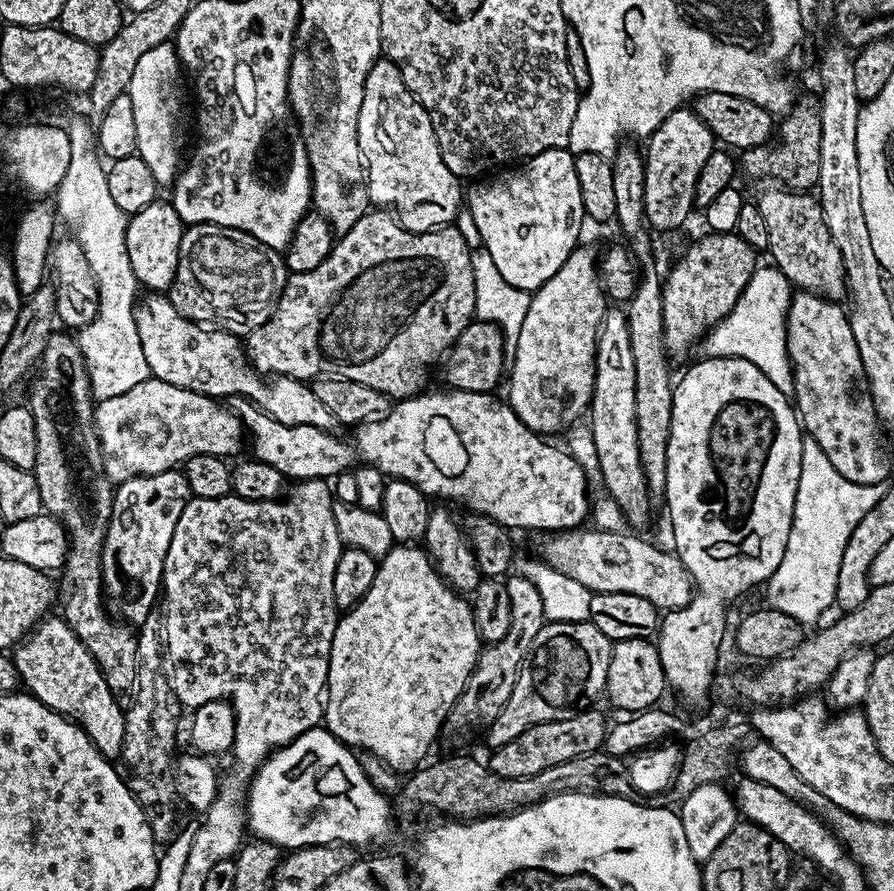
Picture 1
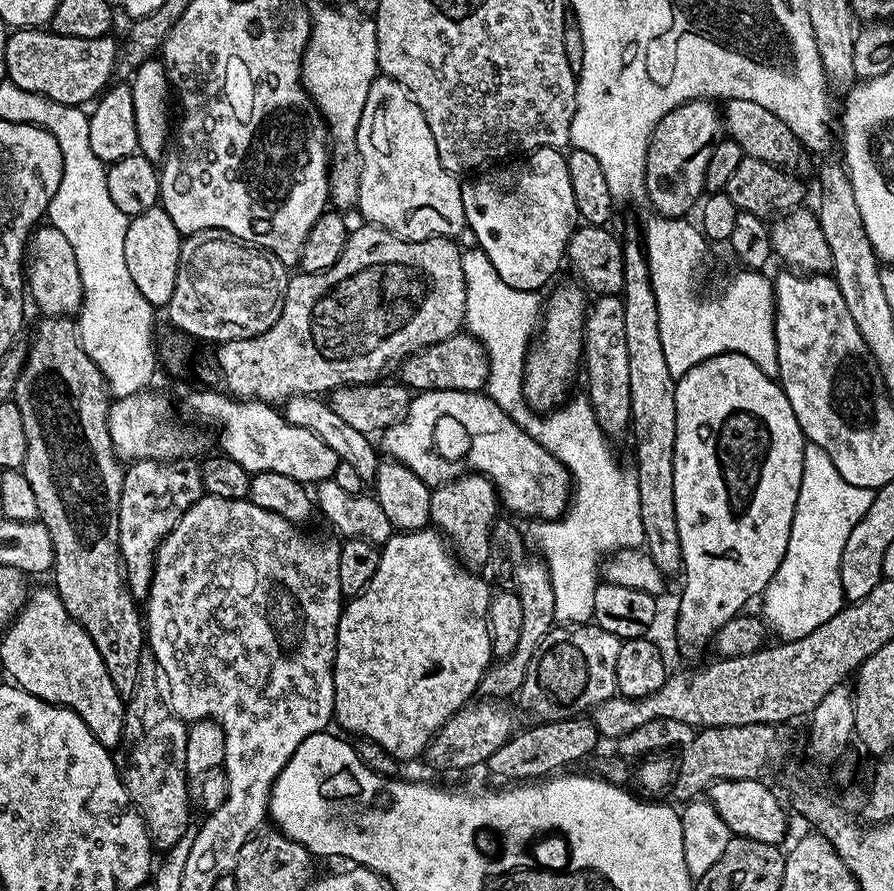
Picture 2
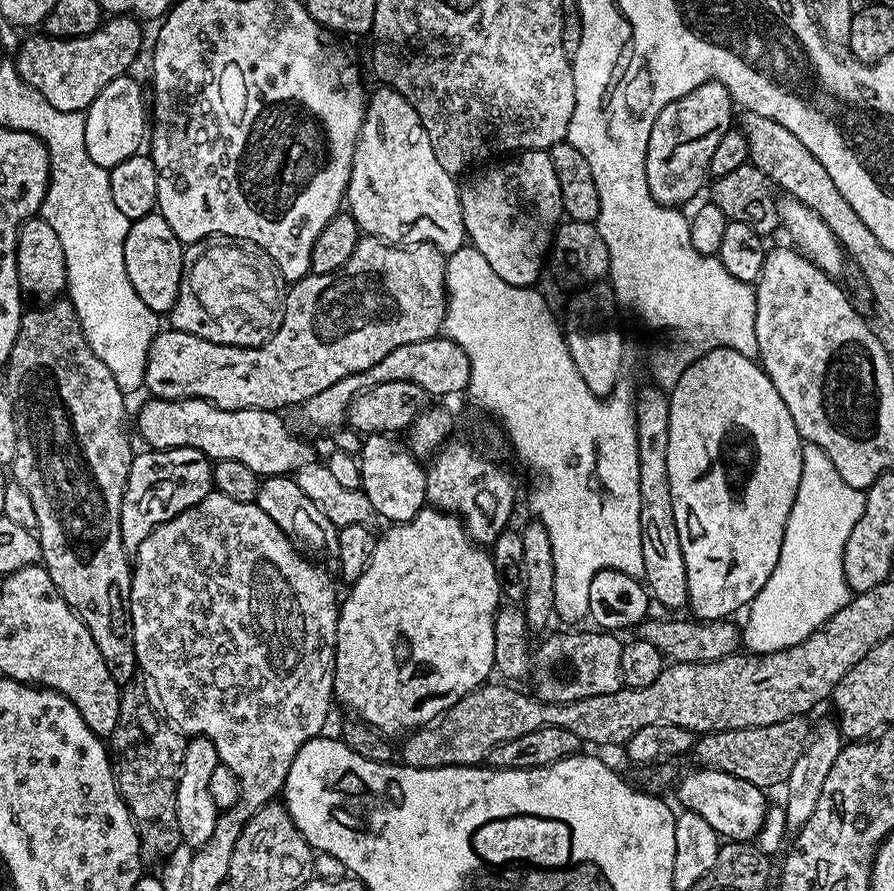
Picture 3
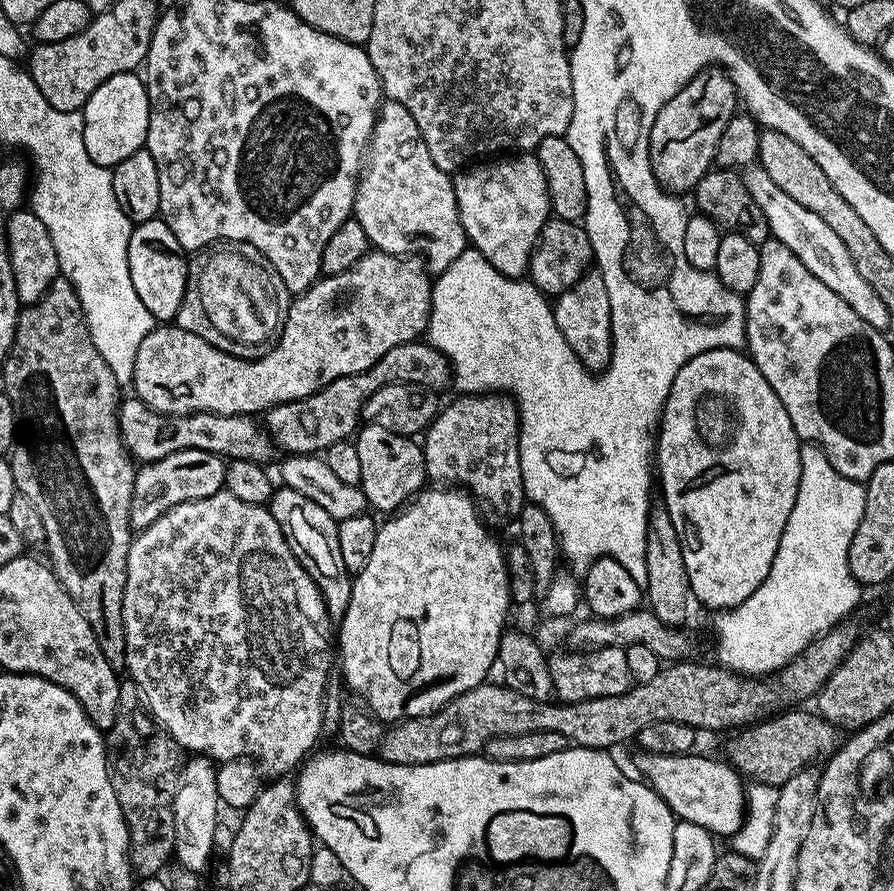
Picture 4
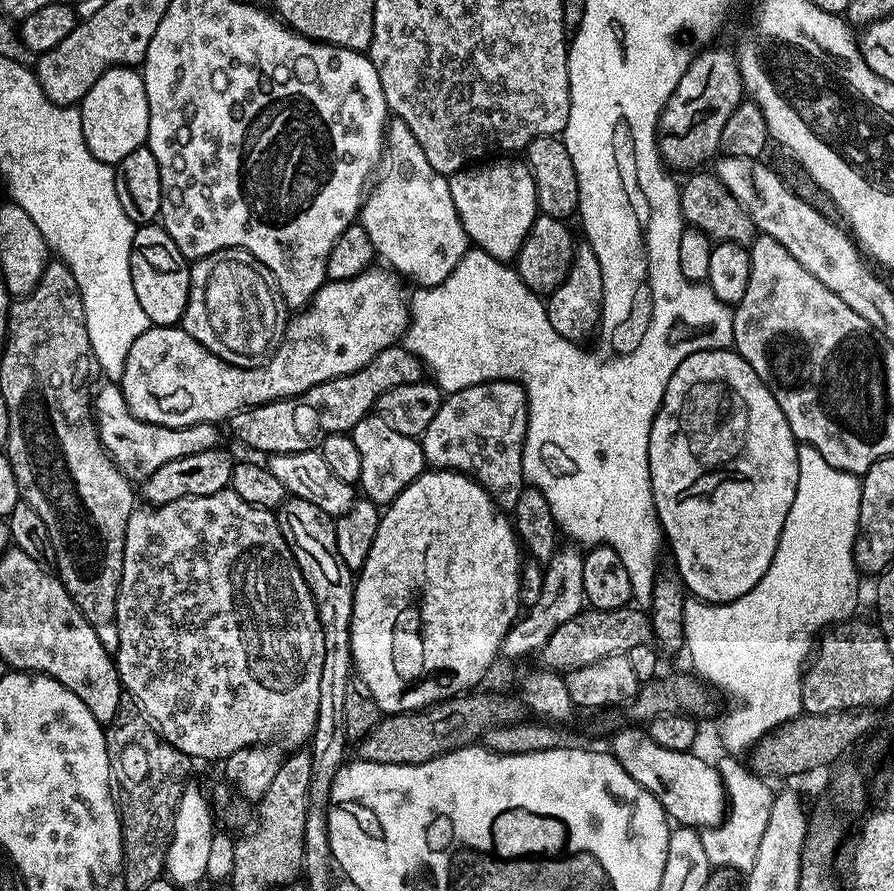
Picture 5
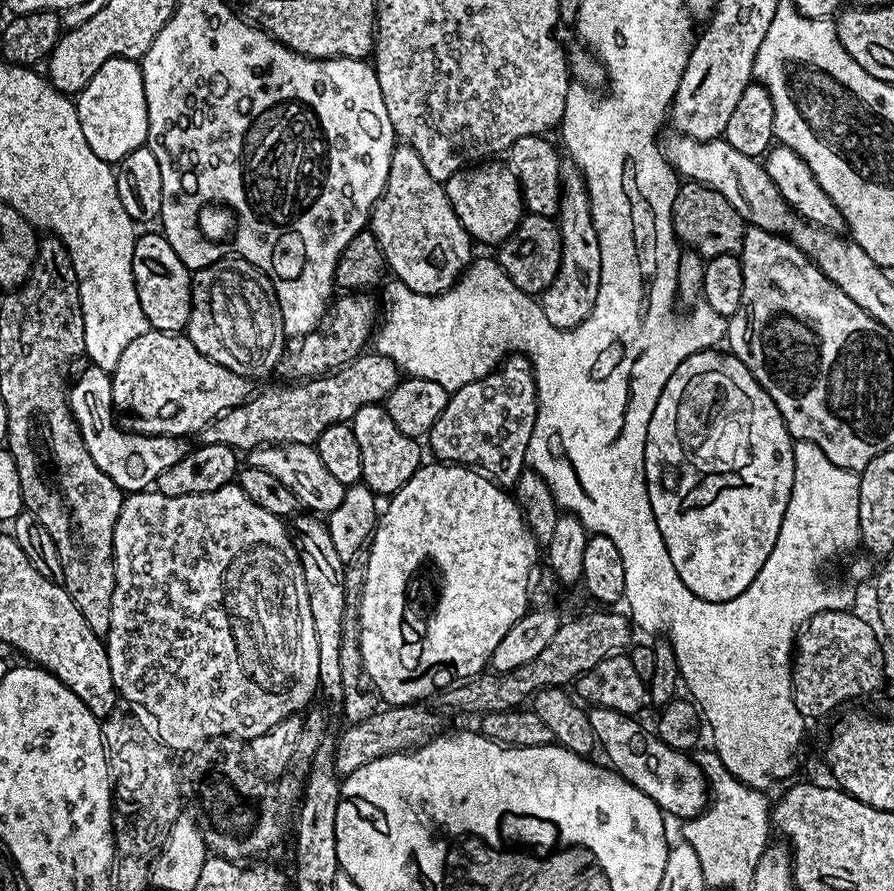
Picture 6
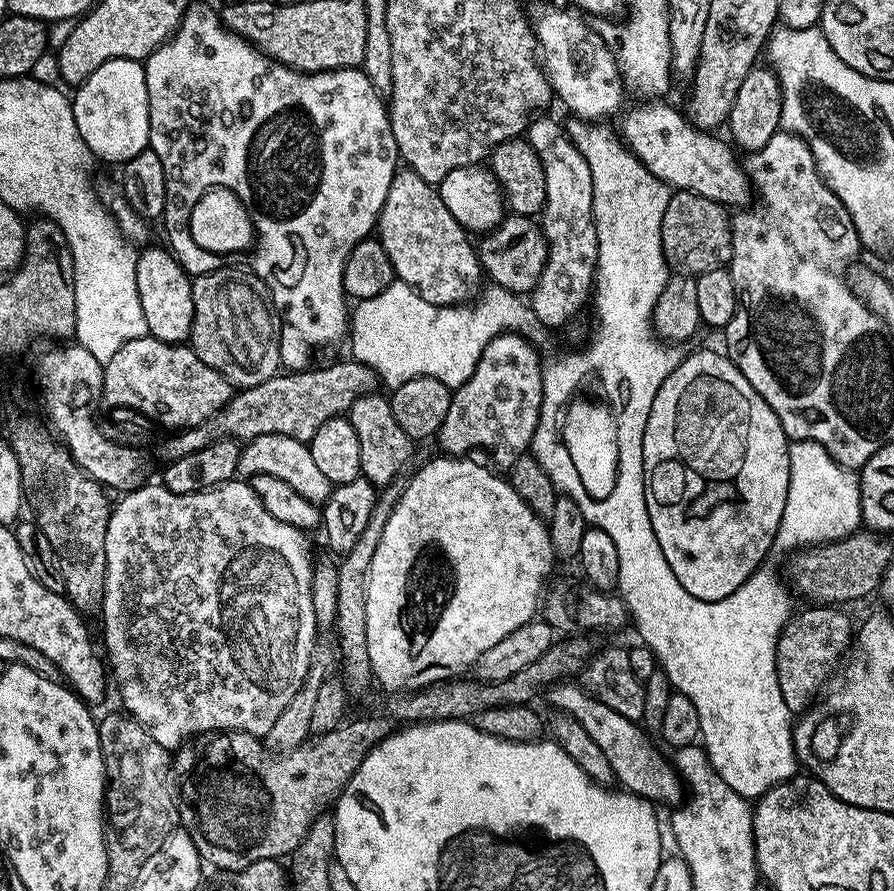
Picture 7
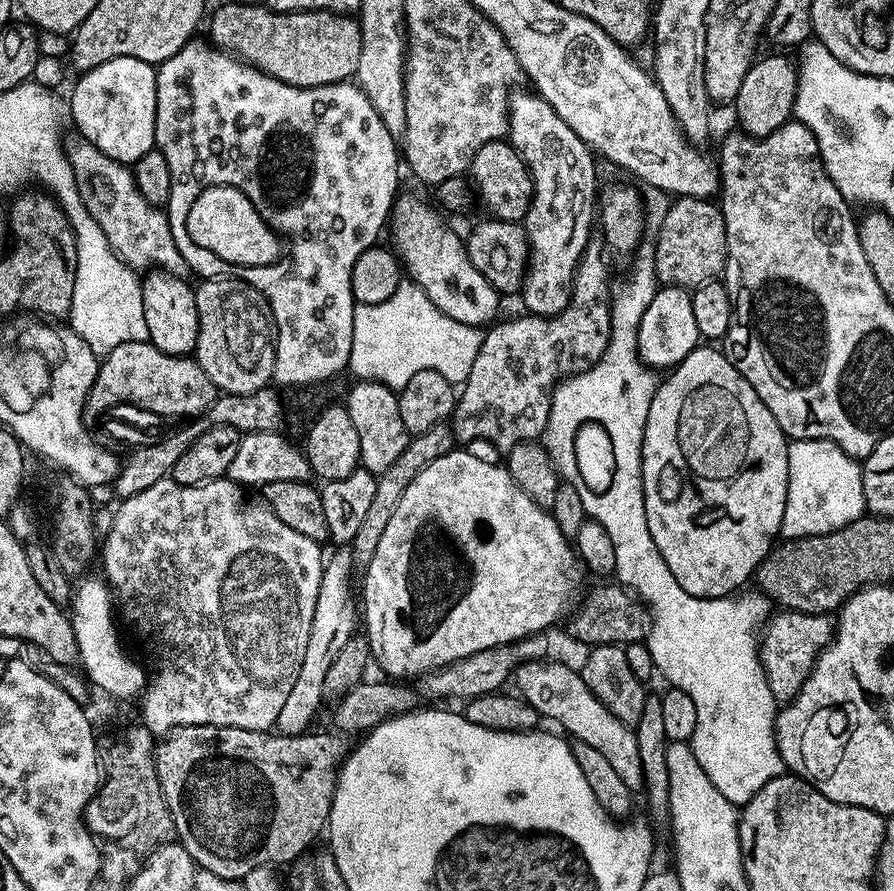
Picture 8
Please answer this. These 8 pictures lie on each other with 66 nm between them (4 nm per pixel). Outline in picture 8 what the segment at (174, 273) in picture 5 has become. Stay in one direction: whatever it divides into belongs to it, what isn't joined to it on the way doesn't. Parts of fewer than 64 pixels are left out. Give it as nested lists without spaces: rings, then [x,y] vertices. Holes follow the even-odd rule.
[[[152,270],[143,277],[140,286],[148,340],[155,348],[171,356],[192,356],[198,342],[196,293],[193,285],[186,281],[184,276],[175,276],[173,272]]]

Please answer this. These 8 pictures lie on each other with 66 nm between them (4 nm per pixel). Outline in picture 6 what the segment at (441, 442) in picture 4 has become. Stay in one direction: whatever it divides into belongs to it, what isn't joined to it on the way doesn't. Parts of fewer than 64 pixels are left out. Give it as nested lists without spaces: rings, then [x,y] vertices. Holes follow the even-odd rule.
[[[513,354],[488,376],[483,376],[480,380],[469,380],[466,386],[462,386],[457,392],[451,393],[446,402],[446,410],[442,410],[442,414],[438,414],[438,422],[434,422],[434,426],[429,430],[426,437],[426,444],[432,447],[432,452],[437,461],[447,462],[450,464],[463,464],[471,466],[489,476],[501,486],[515,485],[516,479],[523,474],[528,458],[528,447],[530,446],[530,434],[534,430],[534,422],[536,421],[536,383],[532,377],[532,364],[525,356]]]

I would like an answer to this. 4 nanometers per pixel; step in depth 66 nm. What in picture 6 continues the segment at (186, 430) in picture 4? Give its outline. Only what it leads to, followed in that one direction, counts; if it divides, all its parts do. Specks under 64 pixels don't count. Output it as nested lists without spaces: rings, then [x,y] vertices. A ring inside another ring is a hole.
[[[88,366],[77,378],[76,385],[68,388],[68,407],[72,409],[90,458],[94,458],[94,466],[125,494],[151,489],[156,479],[170,470],[174,462],[182,462],[190,450],[189,441],[184,438],[153,436],[140,430],[123,432],[120,428],[100,428],[112,408],[112,377],[95,366]]]

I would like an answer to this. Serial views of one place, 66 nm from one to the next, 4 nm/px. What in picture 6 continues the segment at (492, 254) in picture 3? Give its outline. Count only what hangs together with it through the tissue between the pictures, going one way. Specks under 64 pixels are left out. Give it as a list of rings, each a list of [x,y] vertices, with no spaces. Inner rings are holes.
[[[479,162],[458,170],[443,183],[444,193],[454,206],[454,214],[473,241],[499,246],[510,234],[516,232],[520,219],[526,215],[520,183],[516,175],[503,163]]]

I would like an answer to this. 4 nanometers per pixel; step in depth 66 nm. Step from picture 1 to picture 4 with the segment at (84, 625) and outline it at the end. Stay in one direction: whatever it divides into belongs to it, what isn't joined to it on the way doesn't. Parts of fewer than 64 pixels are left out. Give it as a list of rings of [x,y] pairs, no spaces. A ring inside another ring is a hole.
[[[57,278],[38,303],[21,307],[20,316],[16,319],[16,333],[12,339],[12,349],[8,351],[8,357],[2,362],[2,368],[4,368],[2,390],[10,398],[16,415],[16,439],[10,453],[10,463],[17,493],[30,498],[34,510],[38,510],[38,518],[42,518],[42,526],[46,526],[44,544],[46,549],[48,548],[49,557],[47,556],[47,559],[50,561],[52,573],[58,578],[58,582],[66,590],[66,594],[70,594],[70,598],[74,602],[74,606],[78,606],[82,618],[86,618],[86,622],[90,622],[90,626],[94,630],[94,638],[98,642],[102,654],[106,654],[106,662],[110,662],[112,668],[123,669],[124,659],[126,658],[126,634],[124,633],[124,619],[122,618],[122,598],[126,586],[128,551],[134,535],[128,522],[128,511],[130,510],[130,498],[134,494],[136,468],[132,457],[128,455],[123,440],[120,439],[118,405],[122,400],[122,395],[120,396],[121,385],[116,383],[114,374],[110,374],[110,366],[106,366],[102,354],[98,354],[98,350],[90,338],[90,330],[84,321],[82,302],[69,280]]]

